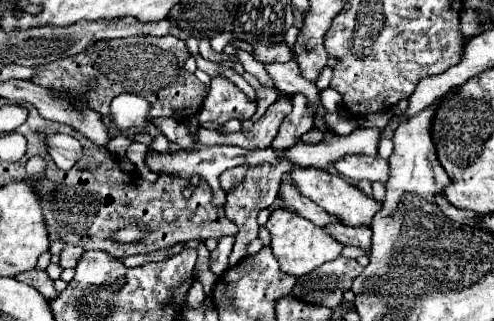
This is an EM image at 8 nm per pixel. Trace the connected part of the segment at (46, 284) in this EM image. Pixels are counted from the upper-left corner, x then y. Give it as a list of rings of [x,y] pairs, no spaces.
[[[32,269],[32,271],[28,271],[28,273],[20,273],[20,277],[16,277],[16,279],[20,279],[22,283],[28,283],[28,285],[32,285],[34,289],[38,289],[38,291],[44,295],[44,299],[48,299],[48,301],[52,301],[52,299],[56,299],[56,297],[60,295],[60,293],[54,289],[54,281],[48,277],[46,271]]]

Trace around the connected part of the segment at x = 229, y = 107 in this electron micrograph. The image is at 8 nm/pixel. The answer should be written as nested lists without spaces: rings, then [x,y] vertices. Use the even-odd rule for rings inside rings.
[[[214,77],[198,119],[200,123],[216,123],[222,127],[230,119],[244,121],[250,119],[254,113],[256,101],[248,99],[232,81]]]

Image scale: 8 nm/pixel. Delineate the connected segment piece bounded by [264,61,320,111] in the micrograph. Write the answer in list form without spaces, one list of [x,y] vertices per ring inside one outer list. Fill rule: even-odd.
[[[288,61],[288,63],[266,63],[264,65],[268,75],[272,77],[274,85],[278,91],[294,95],[294,93],[304,93],[308,97],[308,101],[312,103],[314,111],[318,109],[318,101],[320,101],[320,91],[316,89],[316,85],[308,85],[308,81],[304,81],[304,77],[300,77],[300,69],[296,65],[296,61]]]

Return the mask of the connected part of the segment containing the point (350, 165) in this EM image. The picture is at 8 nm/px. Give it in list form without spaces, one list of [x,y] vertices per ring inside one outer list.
[[[348,155],[348,157],[342,157],[334,163],[334,169],[348,177],[348,179],[354,179],[354,181],[378,181],[378,183],[386,183],[388,177],[390,177],[390,169],[388,169],[388,163],[382,159],[382,157],[368,157],[368,155]]]

